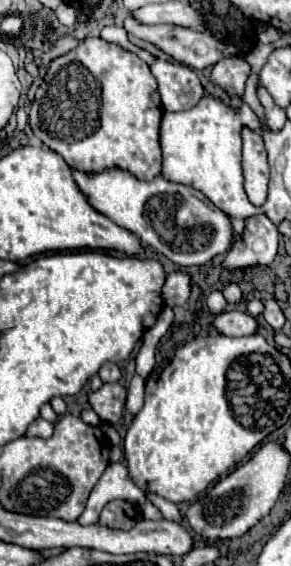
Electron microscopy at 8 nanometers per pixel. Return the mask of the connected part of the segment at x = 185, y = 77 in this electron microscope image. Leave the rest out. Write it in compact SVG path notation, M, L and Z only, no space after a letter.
M134 48L134 52L150 66L154 78L158 80L158 90L162 96L164 110L180 112L194 108L198 100L204 96L204 88L194 70L170 62L162 54L154 56L144 48Z

